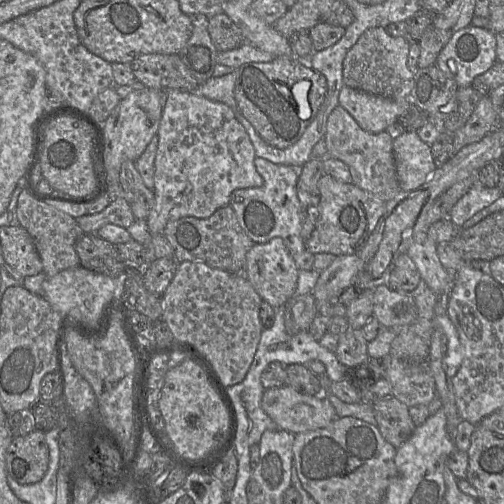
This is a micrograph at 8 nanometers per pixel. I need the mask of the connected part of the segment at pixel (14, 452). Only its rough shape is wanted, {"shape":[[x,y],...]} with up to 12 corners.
{"shape":[[45,432],[14,436],[7,475],[40,482],[49,465]]}

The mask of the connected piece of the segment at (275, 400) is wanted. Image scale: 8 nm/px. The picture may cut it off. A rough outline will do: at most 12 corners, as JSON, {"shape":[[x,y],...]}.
{"shape":[[288,385],[265,389],[261,406],[292,434],[337,417],[324,396]]}

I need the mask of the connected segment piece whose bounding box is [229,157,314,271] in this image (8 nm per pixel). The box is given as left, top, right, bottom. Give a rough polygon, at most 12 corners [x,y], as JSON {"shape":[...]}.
{"shape":[[258,157],[262,186],[230,195],[254,244],[281,238],[298,270],[314,255],[301,237],[300,168]]}

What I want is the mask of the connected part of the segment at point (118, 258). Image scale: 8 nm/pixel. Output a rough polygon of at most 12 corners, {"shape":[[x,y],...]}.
{"shape":[[96,233],[75,244],[80,266],[116,278],[127,273],[117,246]]}

